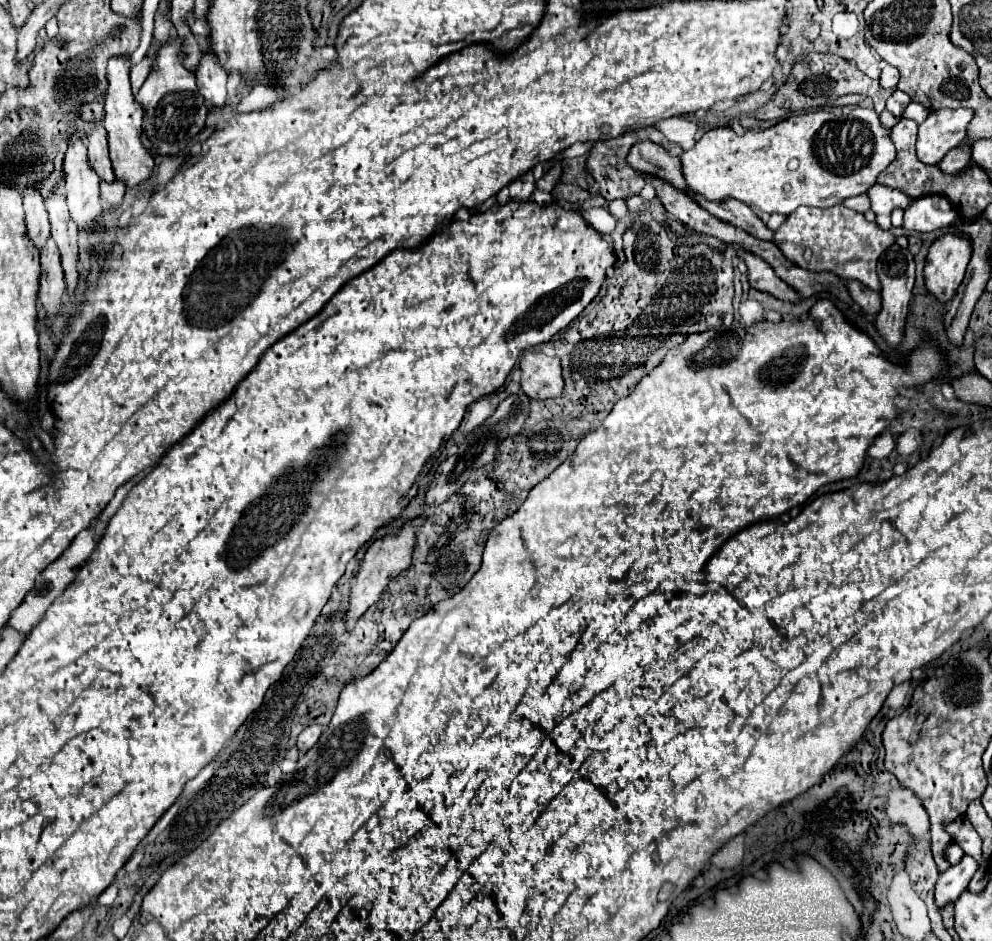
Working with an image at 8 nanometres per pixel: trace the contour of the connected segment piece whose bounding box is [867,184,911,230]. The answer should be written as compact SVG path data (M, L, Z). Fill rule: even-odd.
M873 184L867 190L867 196L871 200L871 210L877 214L877 222L881 222L881 226L885 230L891 228L891 210L893 208L905 208L911 202L909 196L901 194L895 188L883 186L883 184Z

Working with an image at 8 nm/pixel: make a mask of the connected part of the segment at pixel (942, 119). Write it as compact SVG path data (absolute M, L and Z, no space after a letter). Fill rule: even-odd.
M941 108L929 112L927 120L919 124L917 158L925 164L937 164L941 158L967 136L967 124L973 118L969 108Z

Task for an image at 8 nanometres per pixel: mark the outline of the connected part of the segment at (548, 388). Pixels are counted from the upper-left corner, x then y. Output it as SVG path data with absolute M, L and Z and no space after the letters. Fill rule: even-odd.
M527 352L521 358L521 388L529 398L545 400L561 396L563 376L561 360L557 356L547 356L543 352Z

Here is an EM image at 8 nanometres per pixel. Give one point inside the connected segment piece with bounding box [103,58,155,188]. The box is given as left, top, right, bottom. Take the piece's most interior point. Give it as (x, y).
(132, 163)

